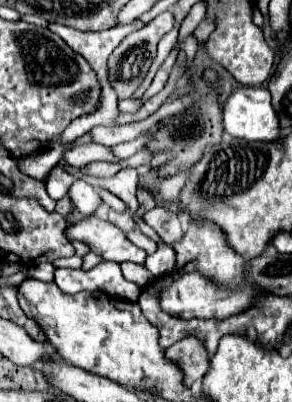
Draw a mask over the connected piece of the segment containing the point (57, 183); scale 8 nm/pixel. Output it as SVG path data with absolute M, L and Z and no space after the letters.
M59 161L55 165L55 169L51 169L49 179L47 179L47 193L49 193L49 197L57 201L63 195L67 195L67 189L73 183L73 179L75 177L67 171L67 163L65 161Z

